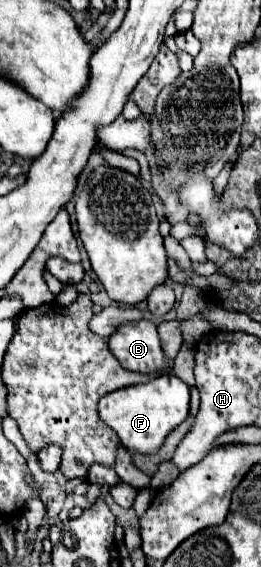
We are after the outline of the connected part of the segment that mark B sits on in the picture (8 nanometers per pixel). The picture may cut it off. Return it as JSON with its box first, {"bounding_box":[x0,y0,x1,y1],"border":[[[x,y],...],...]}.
{"bounding_box":[109,320,173,374],"border":[[[149,320],[125,324],[109,338],[109,350],[119,364],[127,370],[141,374],[167,374],[173,370],[173,362],[165,358],[157,328]]]}

